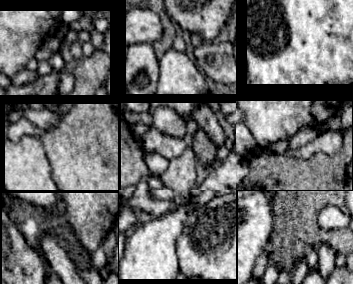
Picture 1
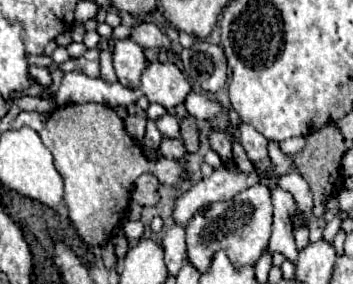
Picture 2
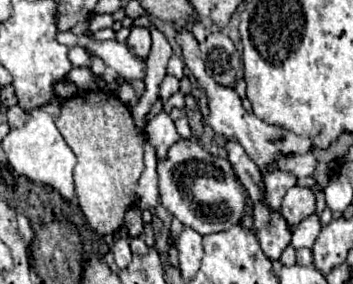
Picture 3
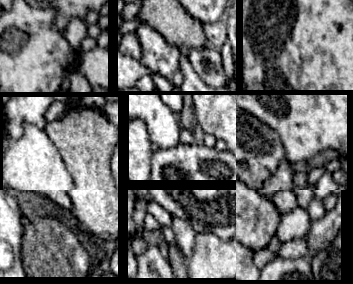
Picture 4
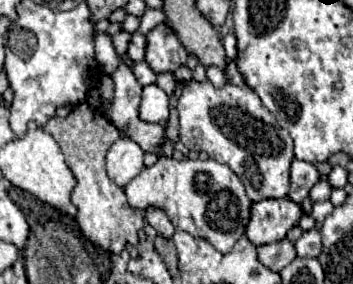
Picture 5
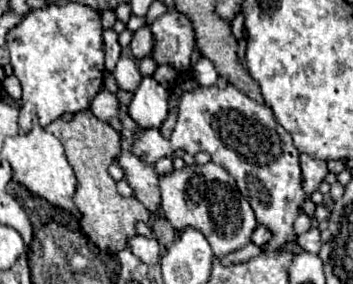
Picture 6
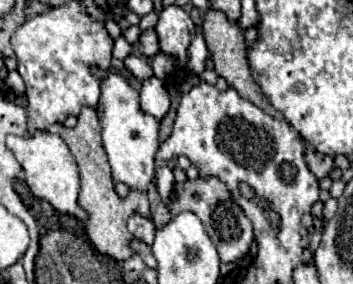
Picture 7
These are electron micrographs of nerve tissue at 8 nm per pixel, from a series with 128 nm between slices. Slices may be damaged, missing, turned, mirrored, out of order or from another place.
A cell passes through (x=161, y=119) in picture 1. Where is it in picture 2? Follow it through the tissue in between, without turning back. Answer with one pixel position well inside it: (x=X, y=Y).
(x=170, y=126)

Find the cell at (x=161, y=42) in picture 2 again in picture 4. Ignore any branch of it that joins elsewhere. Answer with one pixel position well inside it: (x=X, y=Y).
(x=242, y=146)

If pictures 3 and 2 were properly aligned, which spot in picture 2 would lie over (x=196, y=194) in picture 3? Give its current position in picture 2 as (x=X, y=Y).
(x=187, y=203)

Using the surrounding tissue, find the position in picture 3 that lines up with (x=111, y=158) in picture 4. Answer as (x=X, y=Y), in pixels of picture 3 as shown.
(x=120, y=145)

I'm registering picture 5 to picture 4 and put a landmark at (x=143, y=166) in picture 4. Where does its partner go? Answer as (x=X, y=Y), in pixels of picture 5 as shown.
(x=132, y=176)

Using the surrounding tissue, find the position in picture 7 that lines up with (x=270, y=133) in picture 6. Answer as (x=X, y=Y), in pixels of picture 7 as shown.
(x=269, y=132)

